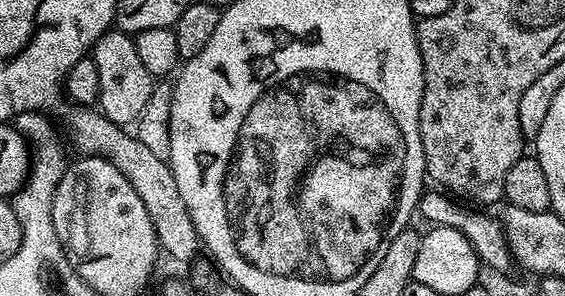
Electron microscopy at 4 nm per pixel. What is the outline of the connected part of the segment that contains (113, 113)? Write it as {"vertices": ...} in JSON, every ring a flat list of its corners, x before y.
{"vertices":[[118,29,109,30,95,42,93,58,101,80,98,110,114,123,134,124,142,117,142,111,149,104,150,94,157,82,156,76,151,75,149,69,145,69,141,57,137,54,134,38]]}

